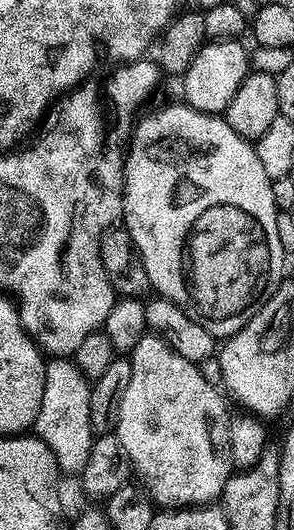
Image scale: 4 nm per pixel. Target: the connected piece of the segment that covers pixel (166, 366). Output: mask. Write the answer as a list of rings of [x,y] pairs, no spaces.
[[[147,333],[139,345],[128,352],[127,358],[131,365],[131,381],[127,381],[123,401],[119,401],[115,434],[125,450],[126,460],[131,464],[132,474],[134,471],[141,478],[140,486],[158,508],[216,504],[227,481],[235,473],[229,440],[231,411],[225,408],[226,396],[216,386],[207,383],[198,364],[187,361],[187,357],[179,357],[179,353],[172,351],[158,335]]]

